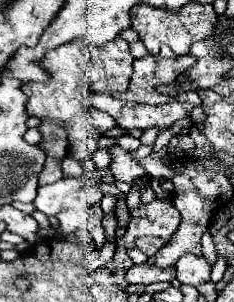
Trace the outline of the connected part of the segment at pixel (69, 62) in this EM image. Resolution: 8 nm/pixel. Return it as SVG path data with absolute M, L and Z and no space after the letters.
M116 37L114 41L106 45L92 45L86 39L74 39L70 43L64 43L56 47L54 51L48 51L40 65L48 73L46 83L22 83L24 95L28 95L26 111L32 117L50 117L58 119L68 125L68 141L70 141L70 155L76 157L78 161L86 161L92 157L92 141L96 145L98 137L116 127L116 121L104 113L104 111L94 111L90 99L86 97L88 93L116 93L116 91L126 91L128 81L132 77L132 53L130 53L130 43L124 41L122 37Z

